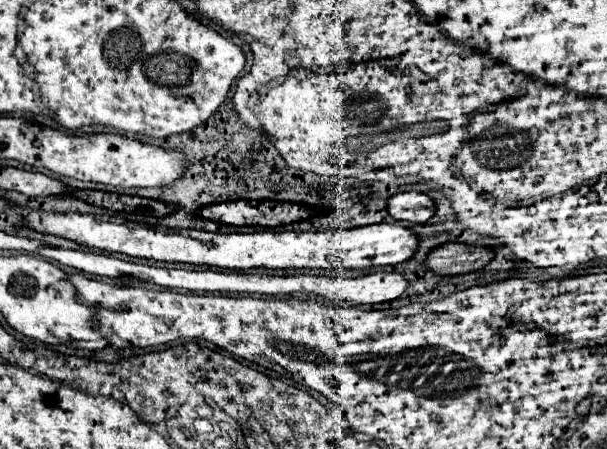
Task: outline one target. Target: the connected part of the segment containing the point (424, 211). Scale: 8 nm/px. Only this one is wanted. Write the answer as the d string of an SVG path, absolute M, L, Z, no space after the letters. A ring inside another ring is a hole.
M402 192L388 198L388 214L400 222L424 224L434 214L434 204L426 194Z

